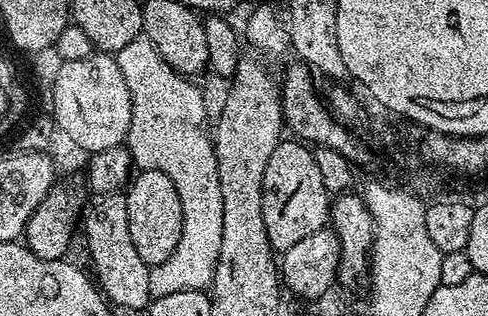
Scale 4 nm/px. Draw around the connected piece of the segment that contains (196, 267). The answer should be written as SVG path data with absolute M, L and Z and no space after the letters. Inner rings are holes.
M144 35L137 37L131 43L127 43L127 47L120 49L115 56L119 67L123 71L123 79L127 79L127 87L131 91L131 127L125 136L125 145L129 150L129 154L133 156L134 166L144 167L151 171L163 171L163 175L167 175L167 179L171 179L171 183L175 183L175 191L179 191L179 203L183 203L183 235L179 239L179 247L175 247L175 251L171 251L171 259L150 268L149 292L153 297L162 297L163 295L175 295L175 291L187 291L188 289L208 290L213 284L215 267L219 259L219 247L223 243L223 191L219 191L219 167L217 166L217 156L213 150L210 134L207 129L201 126L205 121L205 97L201 94L200 87L196 85L198 82L186 77L183 73L177 73L170 67L154 51L153 44Z

